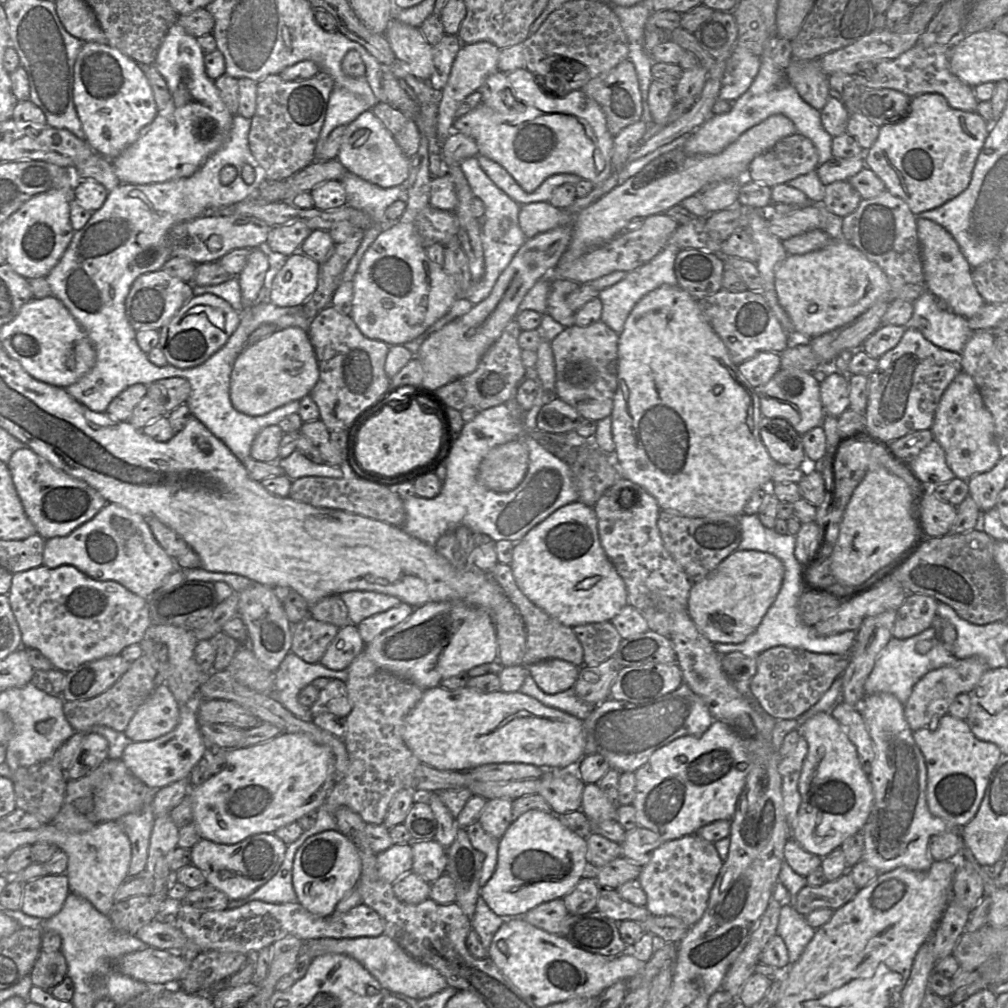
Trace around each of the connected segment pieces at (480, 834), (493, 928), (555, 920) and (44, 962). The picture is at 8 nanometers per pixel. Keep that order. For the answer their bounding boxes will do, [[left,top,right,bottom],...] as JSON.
[[466,820,500,886],[470,896,522,957],[523,898,567,935],[30,950,67,991]]

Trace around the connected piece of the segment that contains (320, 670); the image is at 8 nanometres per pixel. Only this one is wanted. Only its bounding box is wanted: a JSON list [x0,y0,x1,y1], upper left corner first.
[273,652,348,722]

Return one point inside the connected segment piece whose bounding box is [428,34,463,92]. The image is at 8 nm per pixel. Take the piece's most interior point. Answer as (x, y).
(445, 51)

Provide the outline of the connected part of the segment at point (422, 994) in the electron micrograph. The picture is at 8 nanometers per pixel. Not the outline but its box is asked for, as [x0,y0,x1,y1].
[300,933,448,999]

